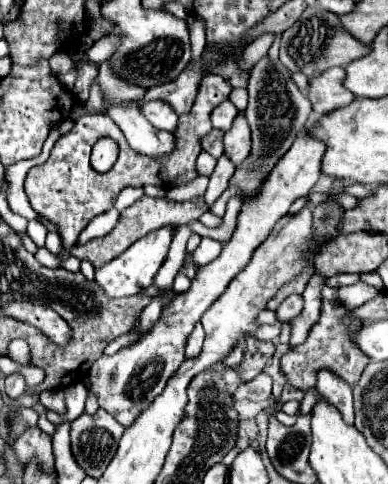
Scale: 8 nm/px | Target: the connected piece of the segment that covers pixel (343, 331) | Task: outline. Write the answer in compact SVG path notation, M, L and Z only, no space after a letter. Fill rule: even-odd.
M324 286L322 296L324 296L324 300L322 300L320 320L312 326L312 330L310 330L306 342L300 344L300 346L290 348L290 350L282 356L282 360L280 360L282 370L284 370L284 374L288 376L290 384L296 386L296 388L300 388L300 390L314 388L314 374L316 374L320 368L330 368L330 370L336 372L340 378L344 378L348 384L350 384L350 382L356 384L358 378L360 378L360 374L362 374L362 370L366 368L366 362L370 362L368 356L364 356L364 354L350 342L350 334L352 334L354 330L358 330L360 322L346 322L346 320L344 320L346 310L344 310L340 304L336 304L336 288Z

